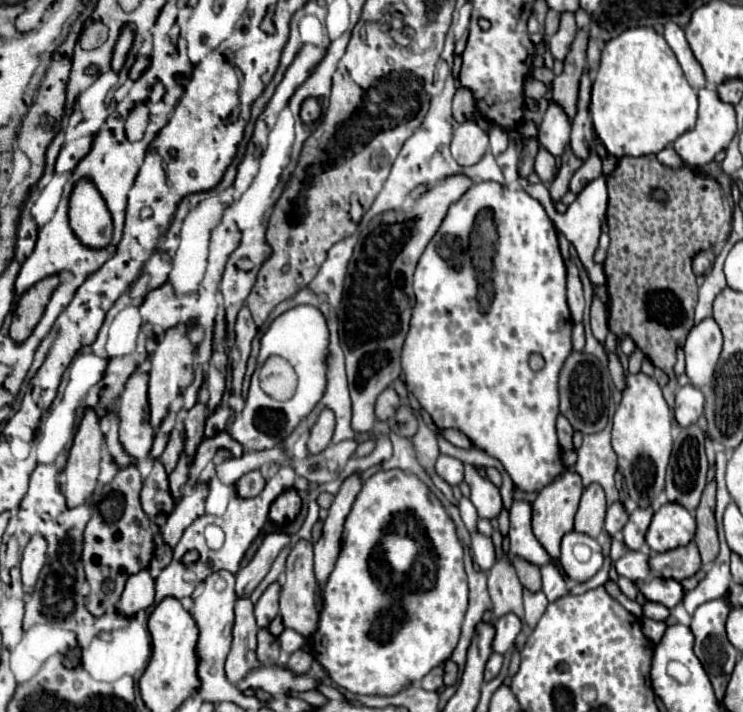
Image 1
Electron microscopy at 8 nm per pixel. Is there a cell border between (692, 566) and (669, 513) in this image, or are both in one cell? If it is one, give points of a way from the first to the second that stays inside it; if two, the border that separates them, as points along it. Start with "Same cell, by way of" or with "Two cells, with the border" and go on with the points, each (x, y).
Two cells, with the border (652, 554), (669, 552), (670, 550), (674, 550), (674, 548), (686, 546), (686, 544), (689, 544), (691, 541), (693, 541)

